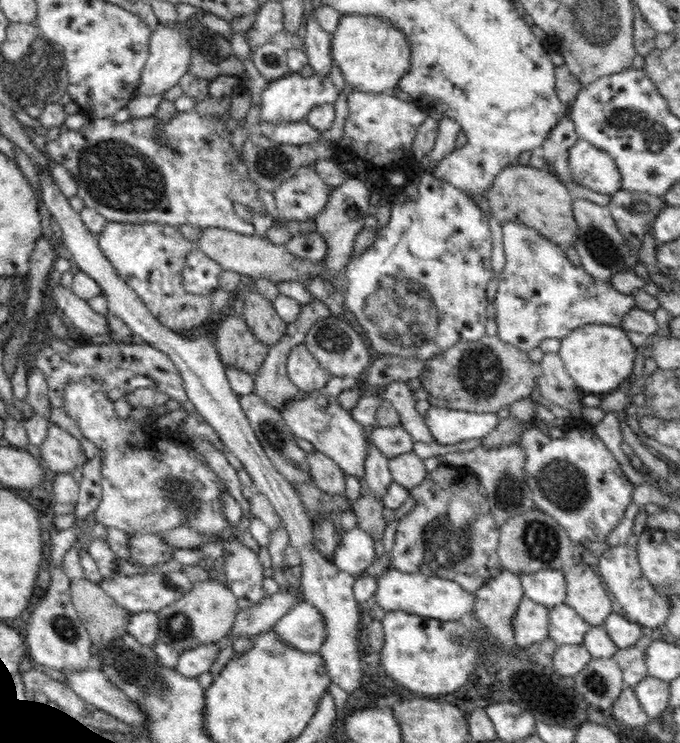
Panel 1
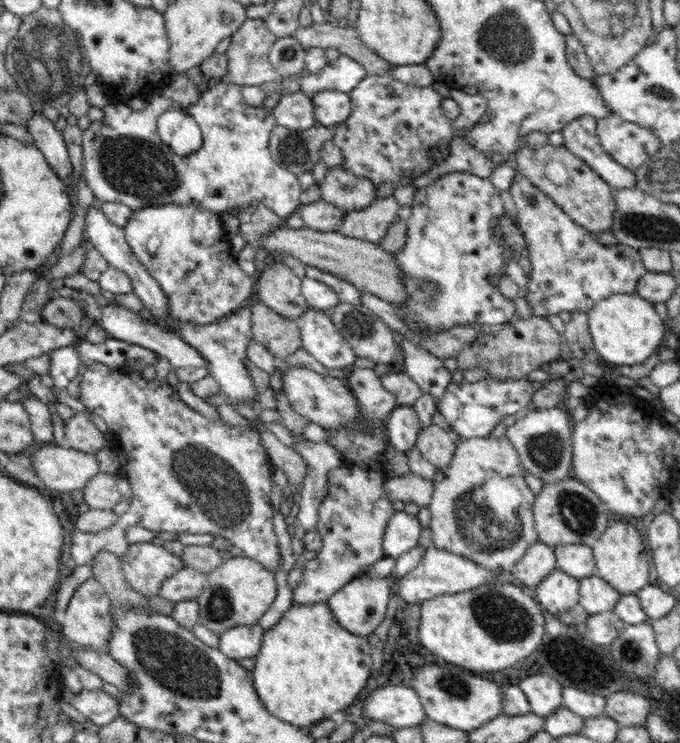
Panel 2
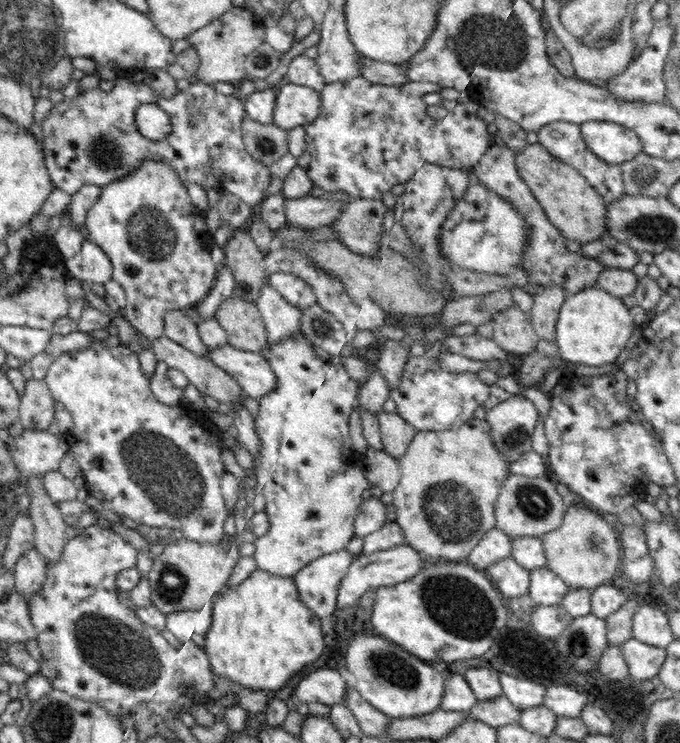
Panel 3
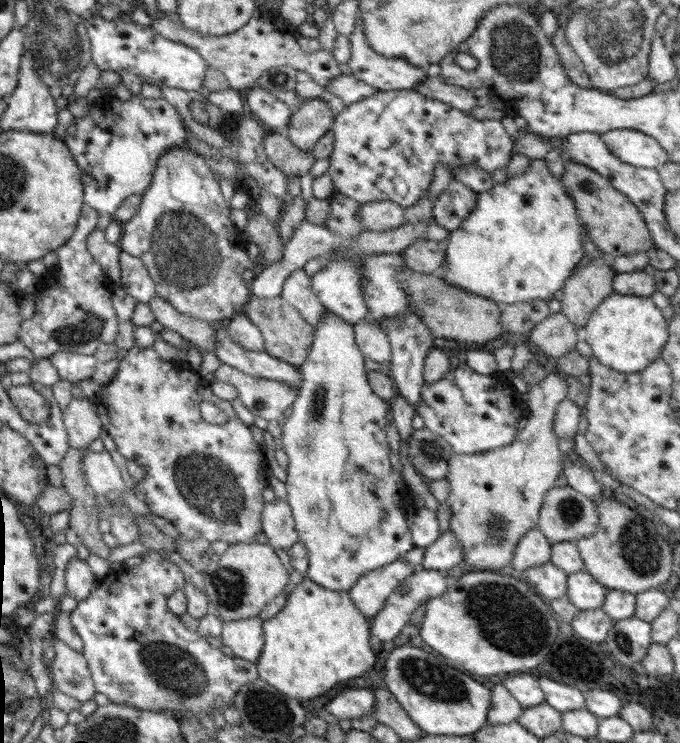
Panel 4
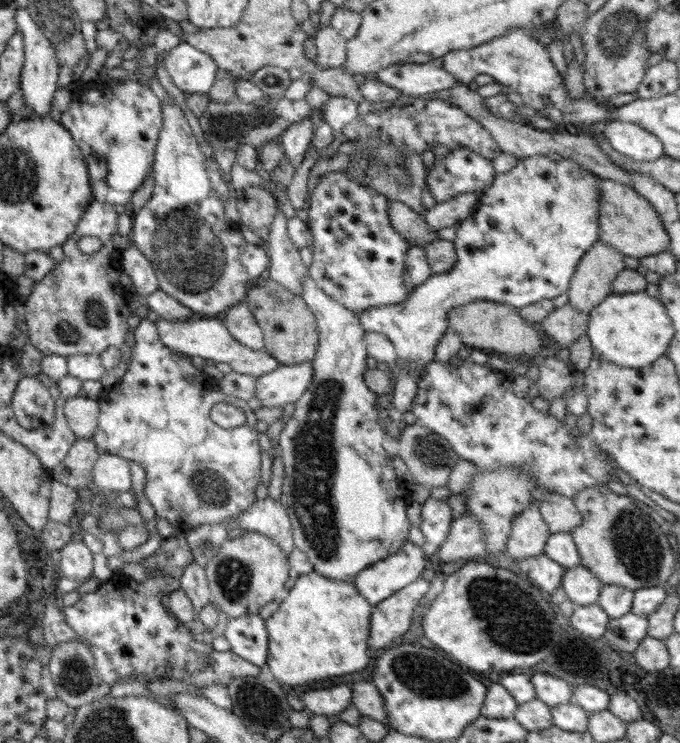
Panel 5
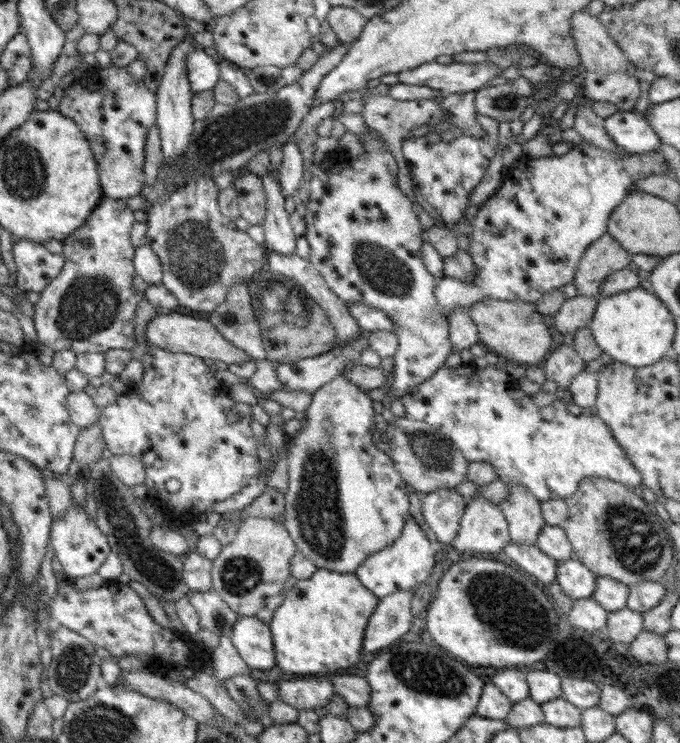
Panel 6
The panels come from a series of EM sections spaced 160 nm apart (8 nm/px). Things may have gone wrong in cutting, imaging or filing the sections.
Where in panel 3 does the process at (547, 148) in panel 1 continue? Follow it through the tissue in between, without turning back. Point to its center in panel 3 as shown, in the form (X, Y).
(564, 140)

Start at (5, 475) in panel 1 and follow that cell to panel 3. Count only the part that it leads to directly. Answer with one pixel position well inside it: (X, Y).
(35, 453)

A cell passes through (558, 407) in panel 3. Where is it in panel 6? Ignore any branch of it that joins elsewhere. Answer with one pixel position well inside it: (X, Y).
(643, 406)

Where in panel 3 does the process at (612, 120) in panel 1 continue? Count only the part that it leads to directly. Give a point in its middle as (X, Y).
(644, 82)

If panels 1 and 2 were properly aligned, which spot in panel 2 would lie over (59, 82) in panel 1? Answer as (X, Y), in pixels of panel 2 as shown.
(74, 77)

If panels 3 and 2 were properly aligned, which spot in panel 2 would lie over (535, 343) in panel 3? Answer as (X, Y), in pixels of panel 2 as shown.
(569, 346)

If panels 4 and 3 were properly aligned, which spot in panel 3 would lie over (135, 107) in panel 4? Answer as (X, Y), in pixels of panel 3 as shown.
(110, 87)

